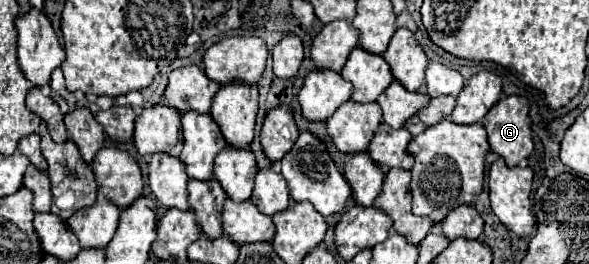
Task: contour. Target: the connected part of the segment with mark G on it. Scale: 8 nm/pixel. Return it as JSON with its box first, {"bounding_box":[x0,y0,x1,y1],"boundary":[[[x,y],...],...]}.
{"bounding_box":[484,95,534,167],"boundary":[[[520,95],[502,97],[484,119],[490,149],[516,167],[534,149],[530,125],[530,101]]]}

